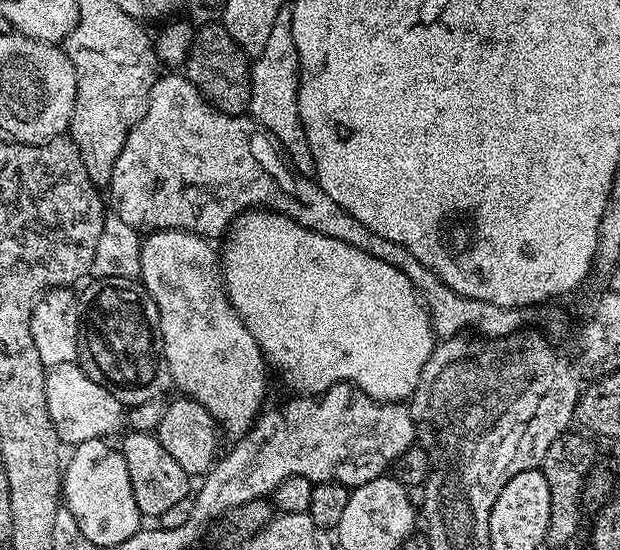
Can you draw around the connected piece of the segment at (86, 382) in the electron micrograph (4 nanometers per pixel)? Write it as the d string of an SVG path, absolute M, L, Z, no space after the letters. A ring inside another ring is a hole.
M77 363L56 366L47 371L46 405L52 426L63 445L73 446L91 437L114 438L124 428L124 406L111 392L104 390L104 386L92 382Z

